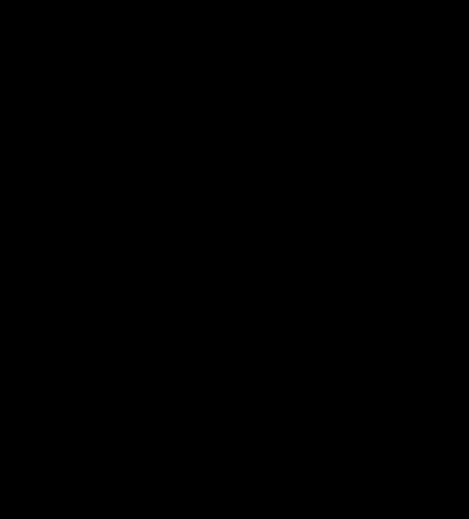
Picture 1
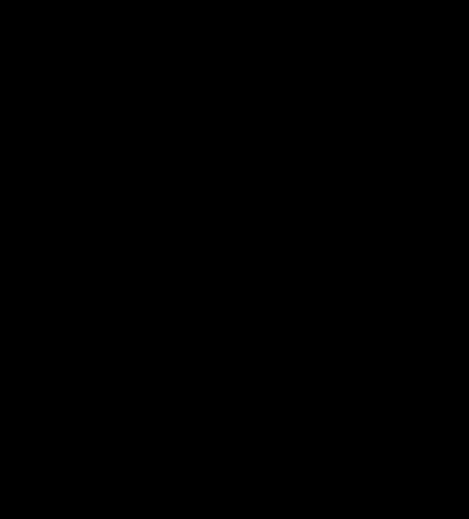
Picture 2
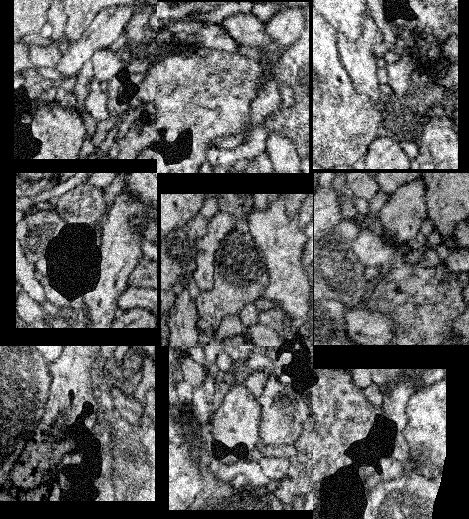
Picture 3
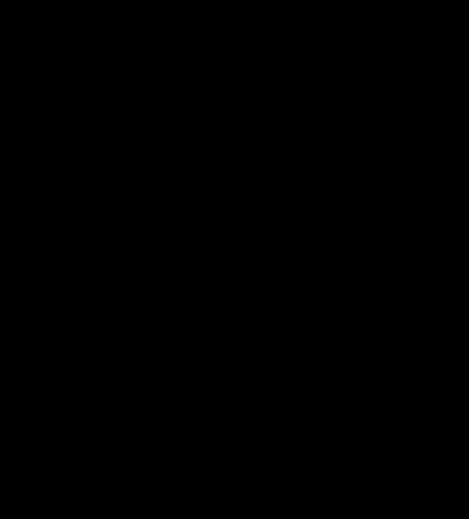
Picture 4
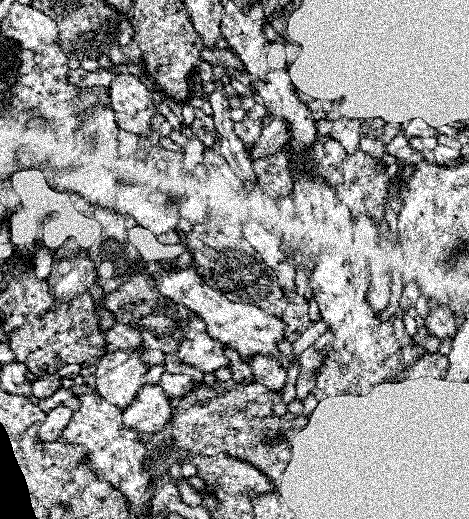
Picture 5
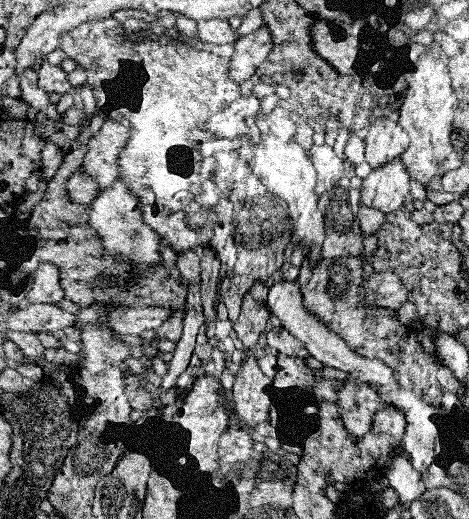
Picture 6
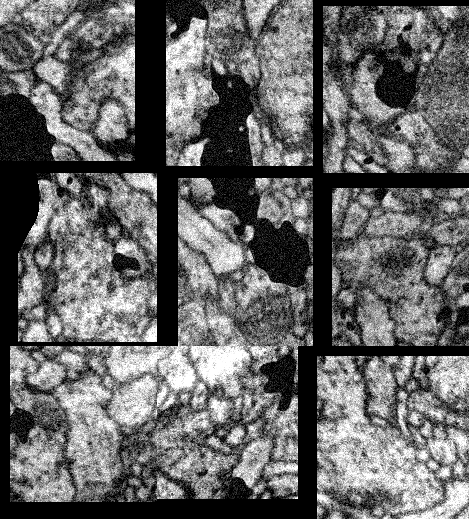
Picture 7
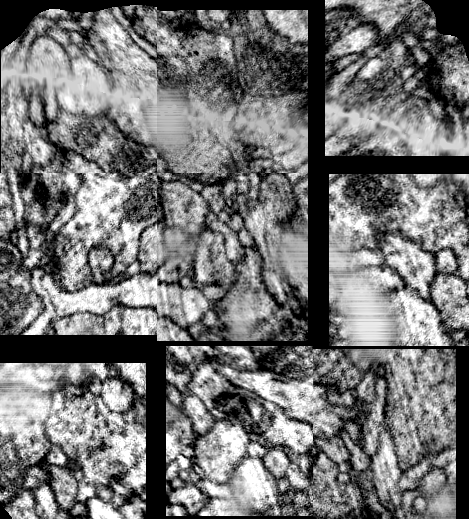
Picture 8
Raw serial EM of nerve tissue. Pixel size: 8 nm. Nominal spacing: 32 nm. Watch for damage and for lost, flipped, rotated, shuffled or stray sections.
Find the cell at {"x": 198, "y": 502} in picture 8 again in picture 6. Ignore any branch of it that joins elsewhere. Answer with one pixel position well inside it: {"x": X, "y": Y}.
{"x": 436, "y": 194}

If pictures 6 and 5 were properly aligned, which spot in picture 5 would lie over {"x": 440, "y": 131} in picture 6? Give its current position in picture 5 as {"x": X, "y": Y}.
{"x": 101, "y": 448}

